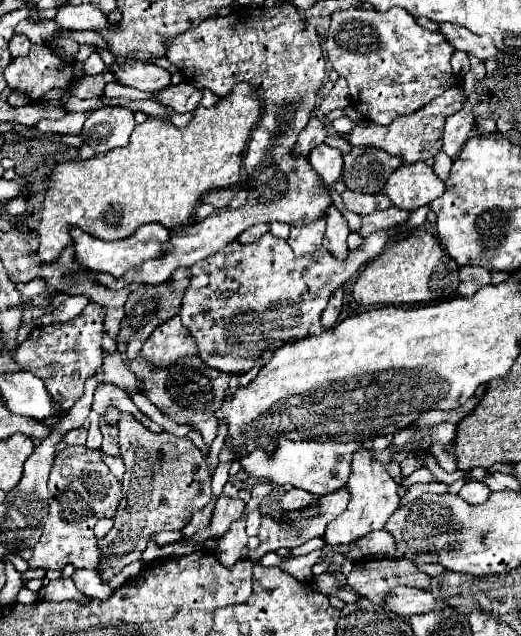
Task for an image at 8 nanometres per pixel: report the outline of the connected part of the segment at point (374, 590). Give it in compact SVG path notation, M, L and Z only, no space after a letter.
M363 559L357 561L353 565L353 571L347 577L347 587L363 597L367 597L369 601L383 605L385 595L393 589L393 587L417 587L417 589L429 589L431 585L431 577L423 571L417 569L417 565L413 561L405 561L405 559Z

